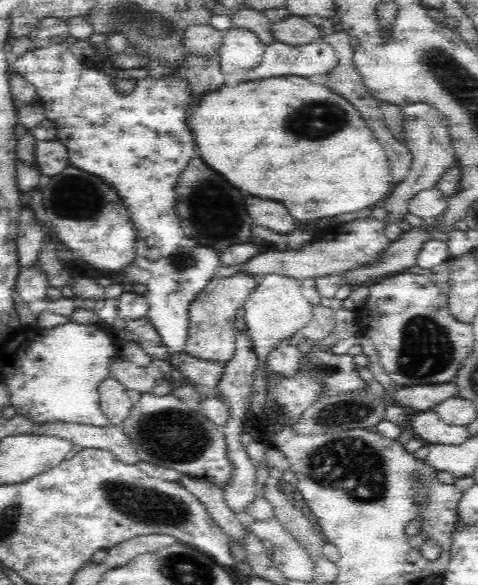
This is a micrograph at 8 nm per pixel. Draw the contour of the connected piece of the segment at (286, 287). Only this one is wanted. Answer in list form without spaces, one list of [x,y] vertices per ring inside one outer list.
[[[267,274],[259,278],[257,287],[249,294],[244,304],[246,326],[255,353],[257,354],[257,369],[262,371],[267,385],[267,356],[281,340],[286,340],[299,334],[313,315],[313,306],[302,293],[302,284],[295,278],[281,274]]]

